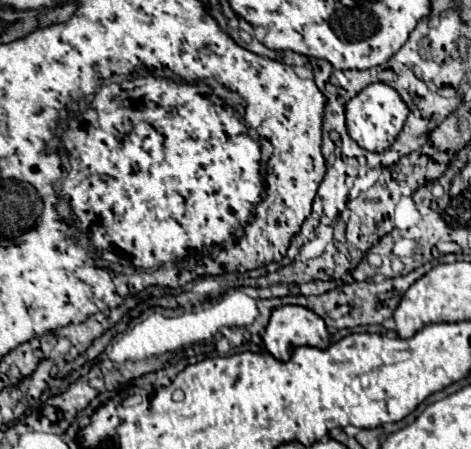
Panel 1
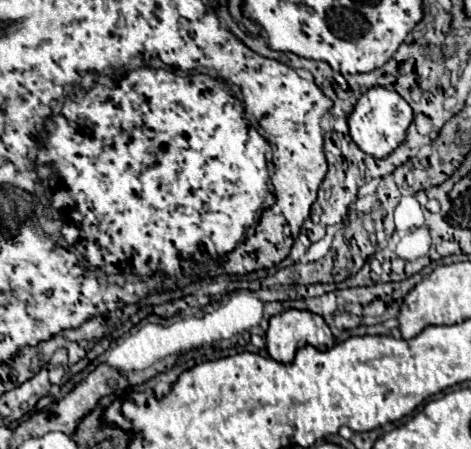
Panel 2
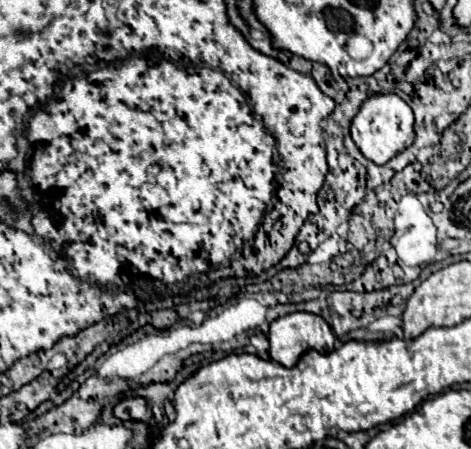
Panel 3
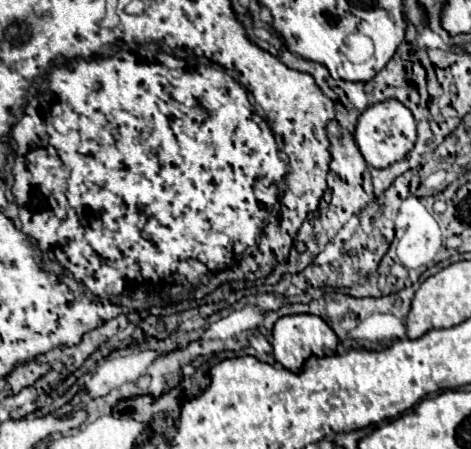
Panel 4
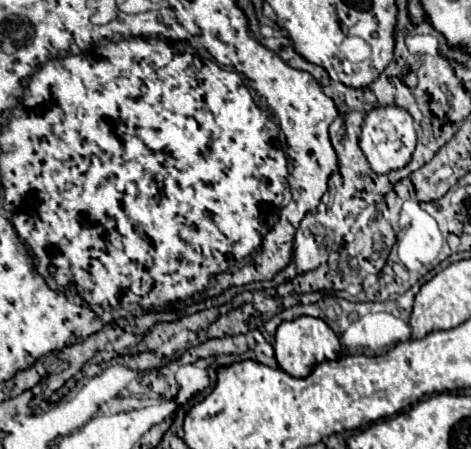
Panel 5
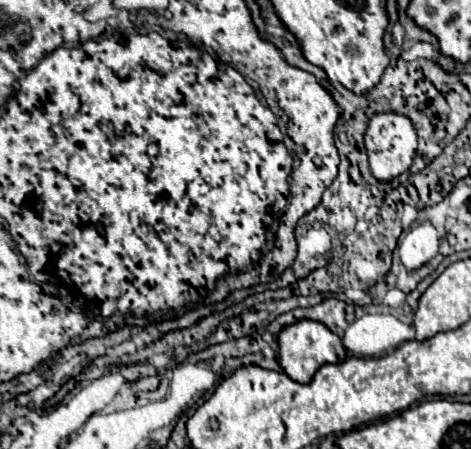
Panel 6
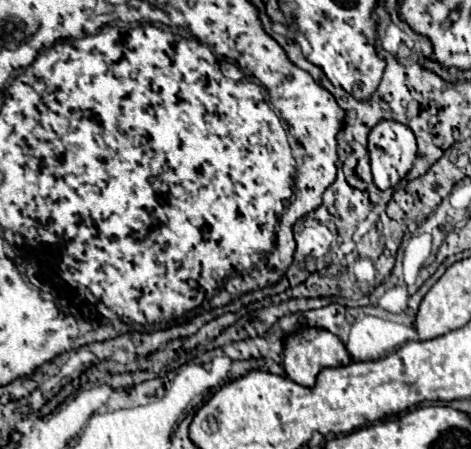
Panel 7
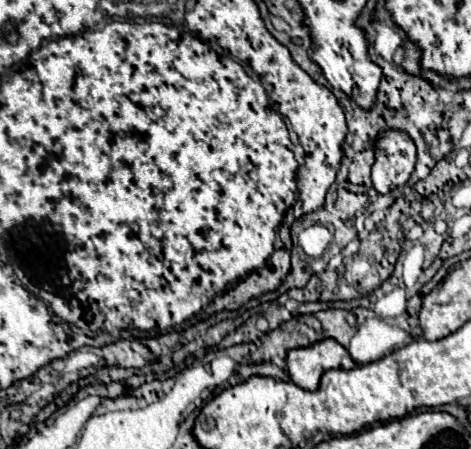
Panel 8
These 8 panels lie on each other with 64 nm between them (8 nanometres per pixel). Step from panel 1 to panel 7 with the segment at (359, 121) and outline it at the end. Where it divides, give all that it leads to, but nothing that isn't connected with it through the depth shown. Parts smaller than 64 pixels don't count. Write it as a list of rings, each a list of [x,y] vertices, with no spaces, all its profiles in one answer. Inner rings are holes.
[[[384,120],[372,128],[368,152],[374,184],[380,190],[388,190],[410,172],[416,158],[416,138],[408,126]]]

